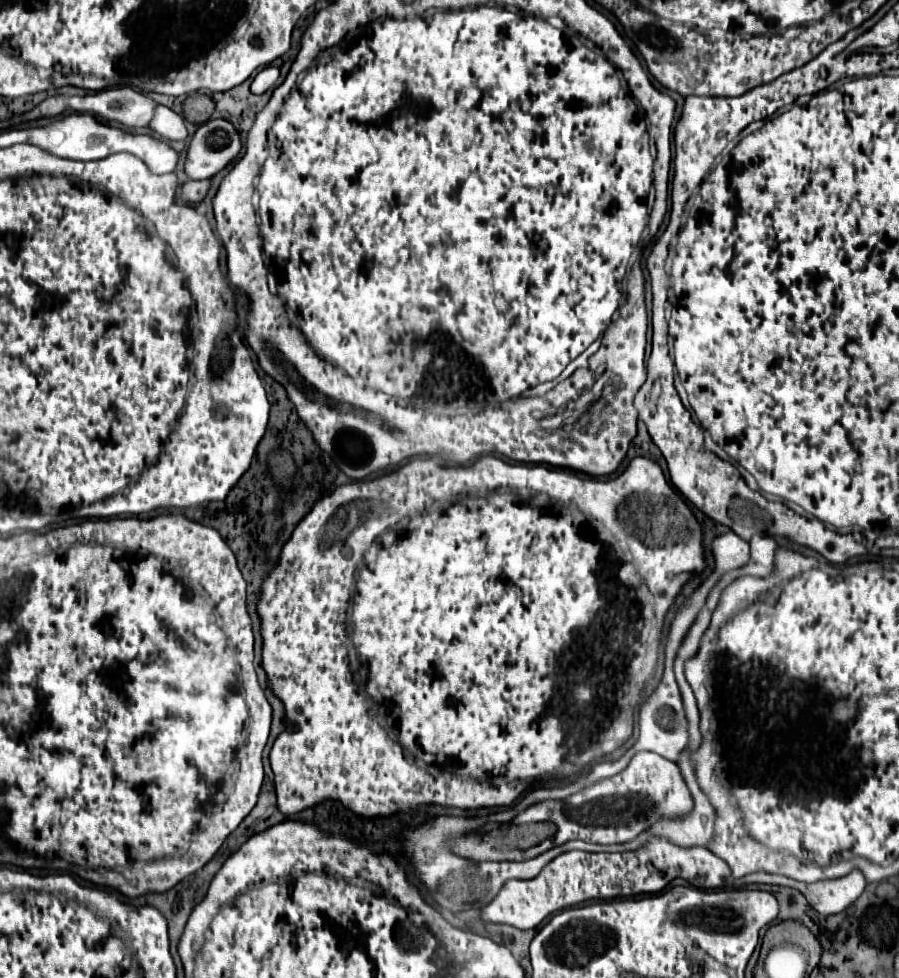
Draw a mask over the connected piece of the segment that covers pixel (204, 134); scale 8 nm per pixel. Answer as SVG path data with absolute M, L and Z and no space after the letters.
M210 119L200 125L188 145L184 171L188 179L210 179L222 171L240 151L240 135L226 119Z

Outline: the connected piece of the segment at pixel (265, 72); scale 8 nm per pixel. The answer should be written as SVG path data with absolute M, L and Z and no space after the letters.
M264 67L252 81L252 93L254 95L262 95L264 91L272 89L278 81L278 67Z

